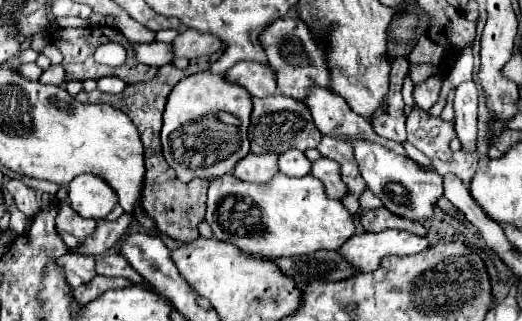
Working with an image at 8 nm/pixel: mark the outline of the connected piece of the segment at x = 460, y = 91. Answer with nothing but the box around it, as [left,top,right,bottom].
[453,82,479,152]

